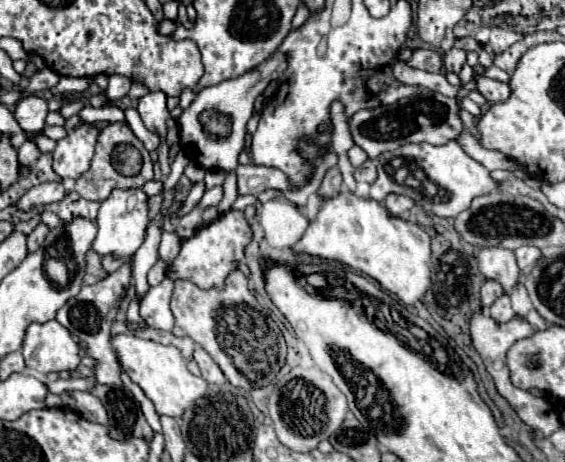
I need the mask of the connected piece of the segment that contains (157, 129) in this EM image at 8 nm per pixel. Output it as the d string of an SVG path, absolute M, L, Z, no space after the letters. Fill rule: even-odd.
M149 92L143 98L139 98L137 110L141 114L141 120L143 120L145 128L151 130L153 134L157 134L161 138L161 146L157 148L157 154L159 154L159 162L161 162L163 172L169 172L169 160L167 160L167 154L169 154L167 120L171 116L169 116L169 110L167 110L165 102L167 102L165 94L161 94L161 92Z

